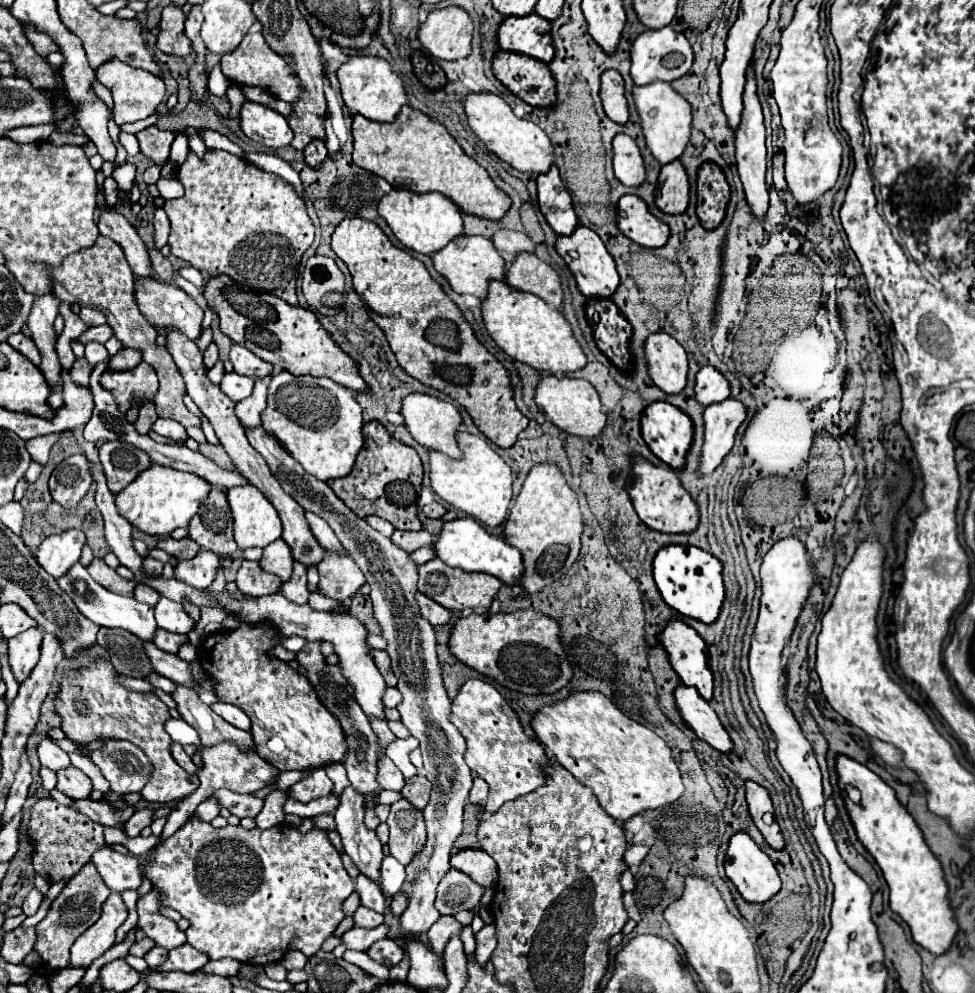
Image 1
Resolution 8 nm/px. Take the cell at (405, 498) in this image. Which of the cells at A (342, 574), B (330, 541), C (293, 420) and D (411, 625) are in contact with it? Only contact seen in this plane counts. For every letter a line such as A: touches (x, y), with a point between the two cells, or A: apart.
A: apart
B: apart
C: touches (355, 459)
D: touches (343, 501)

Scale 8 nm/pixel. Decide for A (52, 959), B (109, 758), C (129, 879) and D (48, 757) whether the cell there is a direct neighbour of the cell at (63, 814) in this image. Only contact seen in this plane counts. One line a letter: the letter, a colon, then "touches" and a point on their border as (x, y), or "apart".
A: touches (78, 870)
B: apart
C: touches (95, 851)
D: apart

